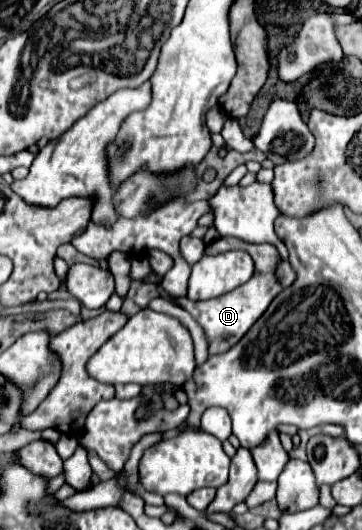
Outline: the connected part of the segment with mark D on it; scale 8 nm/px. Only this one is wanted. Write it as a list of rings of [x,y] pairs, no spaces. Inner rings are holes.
[[[217,238],[215,242],[207,244],[207,248],[205,248],[207,254],[219,254],[219,252],[227,252],[227,250],[249,252],[255,265],[253,278],[245,286],[239,286],[233,292],[227,292],[227,294],[211,298],[211,300],[199,300],[199,302],[189,300],[189,298],[177,300],[177,304],[181,308],[185,308],[205,330],[205,336],[209,342],[209,354],[223,354],[225,350],[233,348],[245,336],[245,332],[257,322],[257,318],[267,310],[271,300],[281,292],[281,284],[273,276],[275,264],[279,260],[279,252],[273,244],[249,244],[249,242],[241,242],[239,238]]]

